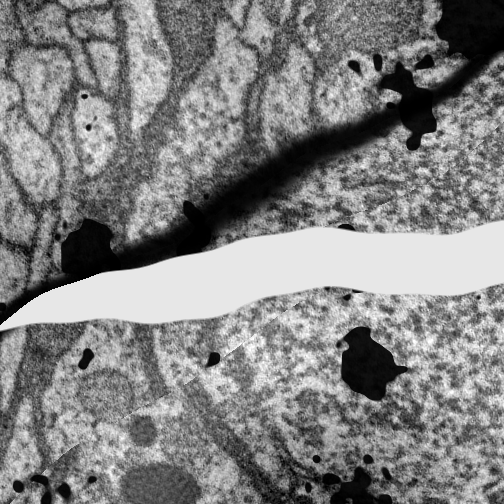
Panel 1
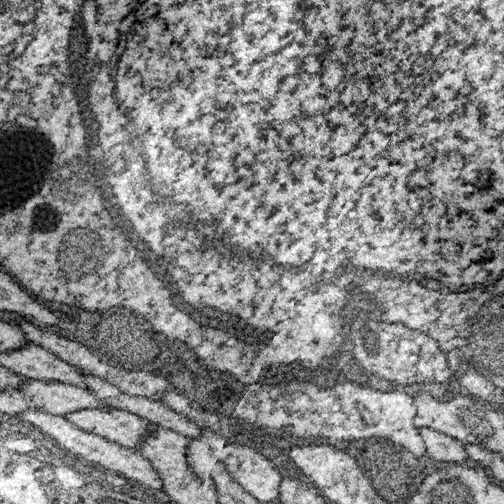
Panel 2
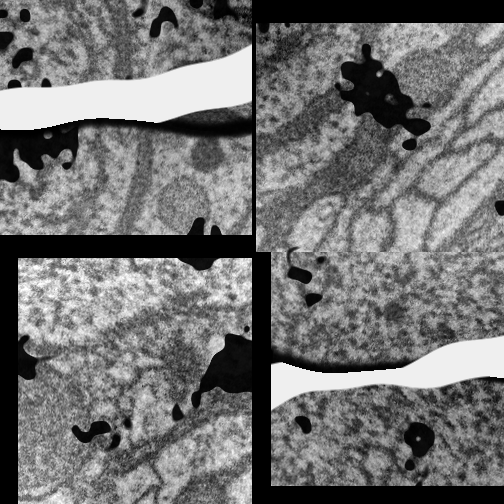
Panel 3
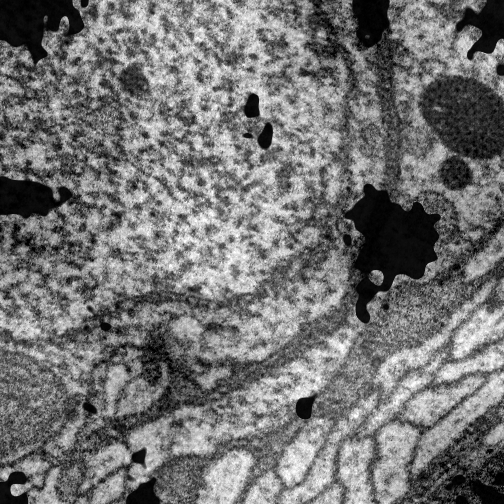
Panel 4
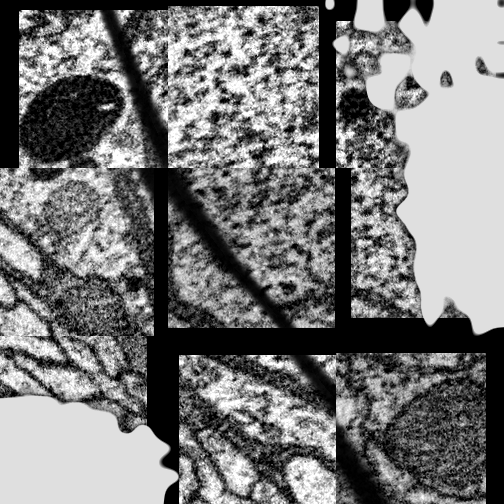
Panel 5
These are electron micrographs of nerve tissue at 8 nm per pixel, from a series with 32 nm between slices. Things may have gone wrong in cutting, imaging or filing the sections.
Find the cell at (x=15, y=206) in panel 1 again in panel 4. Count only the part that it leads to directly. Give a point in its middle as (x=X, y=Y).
(x=391, y=471)

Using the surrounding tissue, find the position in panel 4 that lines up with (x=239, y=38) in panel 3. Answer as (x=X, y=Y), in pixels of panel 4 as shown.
(x=500, y=58)

